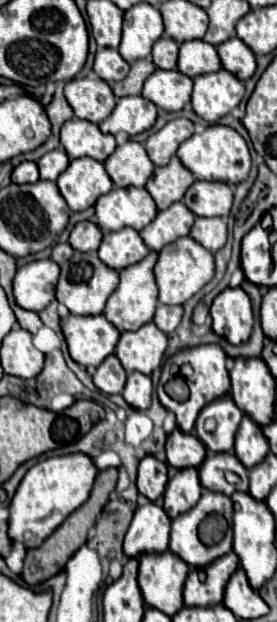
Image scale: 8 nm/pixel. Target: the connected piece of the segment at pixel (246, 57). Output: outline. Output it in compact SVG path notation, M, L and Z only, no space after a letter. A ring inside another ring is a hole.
M230 38L218 48L218 56L222 62L222 68L232 72L238 80L248 80L254 70L256 70L256 58L254 52L240 40L240 38Z

